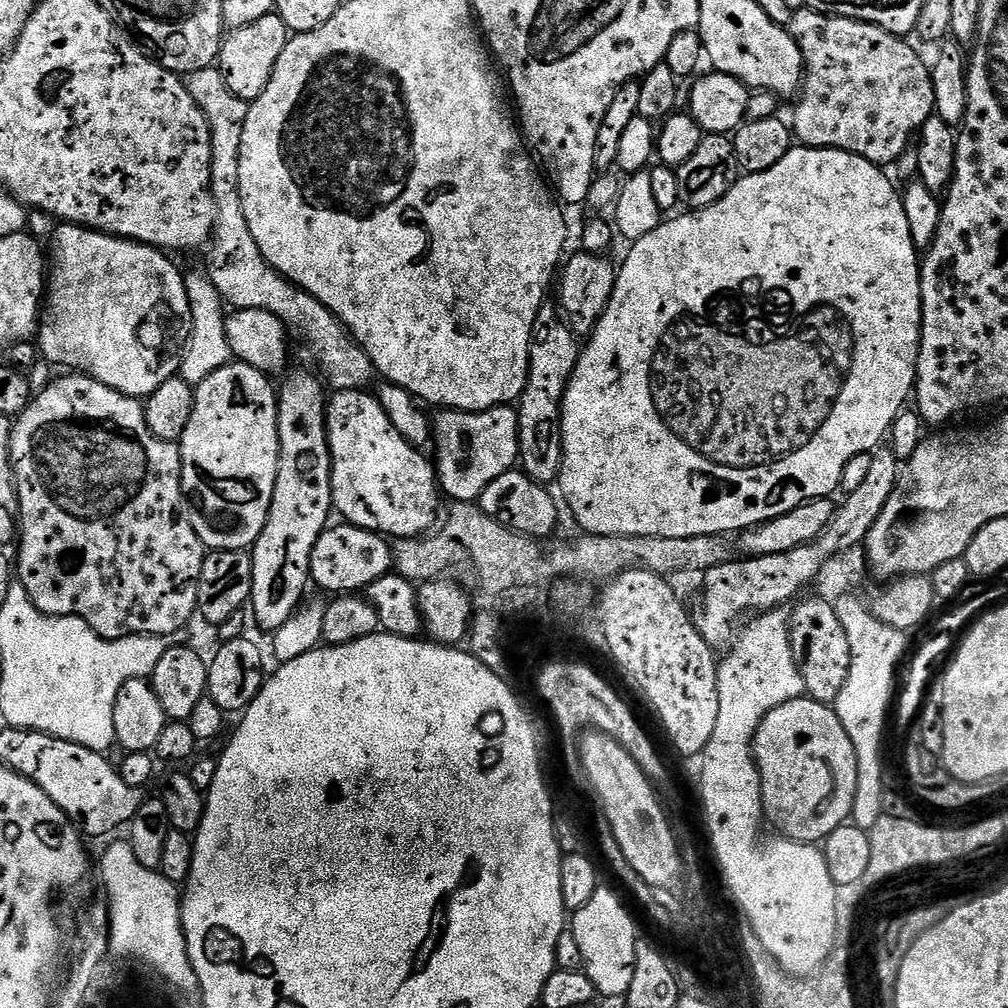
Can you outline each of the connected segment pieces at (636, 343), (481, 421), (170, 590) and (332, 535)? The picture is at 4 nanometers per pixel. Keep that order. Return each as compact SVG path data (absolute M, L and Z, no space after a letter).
M793 146L793 148L792 148L792 149L791 149L791 150L789 150L789 151L788 151L788 153L787 153L787 154L786 154L786 158L782 158L782 162L778 162L778 166L774 166L774 167L773 167L773 168L771 168L771 169L770 169L770 171L769 171L769 172L753 172L753 173L751 173L751 174L744 174L744 175L741 175L741 177L740 177L740 179L739 179L739 180L737 180L737 181L736 181L736 186L735 186L735 188L732 188L732 189L730 189L730 190L729 190L729 192L727 192L727 193L726 193L726 195L725 195L725 196L724 196L724 197L722 197L722 199L720 199L720 200L719 200L719 201L718 201L718 202L714 202L714 203L713 203L713 204L711 204L711 206L710 206L710 207L708 207L708 208L702 208L702 209L699 209L699 210L688 210L688 211L685 211L685 213L686 213L686 214L685 214L685 216L678 216L678 215L679 215L679 214L676 214L676 215L673 215L673 216L672 216L672 217L674 217L674 218L673 218L673 220L668 220L668 219L665 219L665 220L664 220L664 221L663 221L663 222L661 222L661 224L660 224L660 225L659 225L659 226L658 226L658 227L657 227L657 228L655 228L655 229L654 229L654 230L650 230L650 234L646 234L646 235L645 235L645 236L644 236L644 237L642 237L642 238L641 238L641 239L640 239L640 240L637 240L637 241L635 241L635 243L633 243L633 244L632 244L632 245L631 245L631 247L629 247L629 248L632 248L632 249L630 249L630 250L629 250L629 252L628 252L628 257L626 257L626 258L625 258L625 260L624 260L624 265L623 265L623 264L622 264L622 263L621 263L621 264L620 264L620 265L619 265L619 268L618 268L618 275L617 275L617 278L616 278L616 285L615 285L615 286L614 286L614 290L613 290L613 291L612 291L612 297L611 297L611 298L610 298L610 302L609 302L609 303L608 303L608 305L607 305L607 306L606 306L606 310L605 310L605 311L604 311L604 315L603 315L603 316L601 316L601 318L600 318L600 321L598 321L598 323L597 323L597 324L596 324L596 327L595 327L595 328L593 328L593 329L592 329L592 331L591 331L591 333L590 333L590 339L592 339L592 341L590 341L590 342L589 342L589 344L588 344L588 348L587 348L587 344L586 344L586 362L581 362L581 363L579 363L579 364L577 364L577 365L576 365L576 373L574 373L574 375L572 375L572 382L571 382L571 387L572 387L572 388L573 388L573 389L575 389L575 388L592 388L592 436L591 436L591 434L590 434L590 433L588 433L588 432L583 432L583 430L582 430L582 429L580 429L580 428L572 428L572 429L570 429L570 430L569 430L569 432L568 432L568 429L567 429L567 431L565 431L565 432L564 432L564 433L563 433L563 437L564 437L564 457L563 457L563 458L562 458L562 466L561 466L561 467L560 467L560 474L559 474L559 477L558 477L558 485L559 485L559 484L560 484L560 492L561 492L561 493L560 493L560 492L559 492L559 495L560 495L560 496L561 496L561 497L562 497L562 500L563 500L563 496L562 496L562 495L564 495L564 500L565 500L565 502L566 502L566 503L568 503L568 508L569 508L569 510L570 510L570 511L572 511L572 516L573 516L573 518L574 518L574 519L576 519L576 520L577 520L577 522L578 522L578 523L580 523L580 524L581 524L581 526L582 526L582 527L584 527L584 529L583 529L583 531L584 531L584 532L585 532L585 533L587 533L587 535L589 535L589 536L645 536L645 537L646 537L646 538L694 538L694 537L695 537L695 536L714 536L714 537L717 537L717 538L720 538L720 537L723 537L723 535L722 535L722 534L723 534L723 532L733 532L733 534L739 534L739 533L741 533L741 532L743 532L743 531L745 531L745 530L747 530L747 529L750 529L750 528L756 528L756 527L758 527L758 526L759 526L759 525L760 525L760 524L767 524L767 523L768 523L768 521L769 521L769 520L777 520L777 518L779 518L779 517L780 517L780 516L786 516L786 515L789 515L789 514L792 514L792 513L795 513L795 512L796 512L796 511L797 511L797 510L800 510L800 509L803 509L803 508L800 508L800 507L802 507L802 506L803 506L803 504L804 504L804 503L806 503L806 502L807 502L807 500L820 500L820 499L822 499L822 498L823 498L823 496L828 496L828 495L830 495L830 494L831 494L831 492L832 492L832 491L834 491L834 490L835 490L835 491L837 491L837 489L839 489L839 488L840 488L840 479L841 479L841 478L842 478L842 474L843 474L843 473L844 473L844 471L845 471L845 470L846 470L846 466L847 466L847 465L848 465L848 464L849 464L849 463L850 463L850 461L852 461L852 460L853 460L853 459L854 459L854 458L855 458L855 457L856 457L856 456L862 456L862 455L865 455L865 454L868 454L868 453L871 453L871 452L872 452L872 451L873 451L873 450L872 450L872 449L871 449L871 448L876 448L876 447L878 447L878 446L879 446L879 444L880 444L880 443L882 443L882 442L883 442L883 440L884 440L884 443L885 443L885 440L886 440L886 437L887 437L887 436L888 436L888 435L889 435L889 433L891 433L891 431L892 431L892 424L893 424L893 423L894 423L894 422L895 422L895 421L896 421L896 418L897 418L897 416L899 416L899 415L900 415L900 413L901 413L901 412L903 412L903 411L905 411L905 408L906 408L906 405L907 405L907 404L904 404L904 403L906 403L906 402L907 402L907 400L910 400L910 397L911 397L911 396L912 396L912 395L913 395L913 392L914 392L914 389L915 389L915 386L916 386L916 363L917 363L917 362L918 362L918 358L919 358L919 357L920 357L920 330L921 330L921 327L922 327L922 325L923 325L923 323L924 323L924 303L923 303L923 302L922 302L922 298L921 298L921 297L920 297L920 269L921 269L921 267L922 267L922 256L921 256L921 253L920 253L920 252L919 252L919 251L918 251L918 249L917 249L917 247L916 247L916 243L915 243L915 242L914 242L914 238L913 238L913 237L912 237L912 235L911 235L911 234L910 234L910 222L906 222L906 210L905 210L905 209L904 209L904 201L903 201L903 199L902 199L902 196L901 196L901 193L900 193L900 192L899 192L899 191L898 191L898 188L897 188L897 192L896 192L896 188L895 188L895 186L894 186L894 185L892 185L892 180L891 180L891 178L890 178L890 177L888 177L888 176L887 176L887 174L886 174L886 173L884 173L884 172L887 172L887 171L885 171L885 169L884 169L884 168L883 168L883 167L881 167L881 165L878 165L878 164L872 164L872 163L870 163L870 162L869 162L869 160L867 160L867 159L866 159L866 158L862 158L862 157L861 157L861 156L859 156L859 155L858 155L858 154L854 154L854 153L853 153L853 152L844 152L844 151L842 151L842 149L841 149L841 148L806 148L806 147L803 147L803 146Z
M512 406L491 408L485 412L458 412L455 410L440 410L432 420L432 434L434 437L434 467L436 479L441 493L449 496L449 501L457 504L475 504L495 480L517 467L520 459L520 417L517 409Z
M64 374L61 380L53 382L49 388L44 388L35 393L32 401L27 404L20 413L15 417L12 426L12 438L10 440L10 449L12 451L12 475L16 482L16 503L18 505L18 549L20 548L20 557L14 560L14 572L20 583L26 590L26 594L34 602L34 606L38 606L38 610L42 610L47 616L76 616L80 620L84 620L95 630L103 640L125 640L128 636L162 636L171 638L179 628L184 628L188 624L188 619L198 612L196 599L200 593L200 575L204 566L204 557L206 549L203 542L198 538L196 533L196 525L184 513L184 504L186 508L186 497L184 495L184 479L182 477L182 462L180 461L180 450L176 444L166 442L162 438L155 436L148 425L148 414L145 405L141 403L135 396L127 396L118 390L114 390L110 386L106 386L102 382L92 380L89 376L83 374Z
M340 522L340 525L329 527L320 535L312 555L312 579L324 592L336 592L332 594L360 594L371 584L378 582L383 576L389 575L394 568L394 548L385 537L378 532L367 532L365 528L356 528L353 524Z

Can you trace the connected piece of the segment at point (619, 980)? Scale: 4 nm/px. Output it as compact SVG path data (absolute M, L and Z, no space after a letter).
M607 886L598 888L594 898L586 906L575 909L573 916L576 917L573 920L571 917L570 931L581 950L586 975L590 982L594 982L597 993L601 997L627 997L630 982L634 982L634 966L638 958L638 948L642 943L635 918Z

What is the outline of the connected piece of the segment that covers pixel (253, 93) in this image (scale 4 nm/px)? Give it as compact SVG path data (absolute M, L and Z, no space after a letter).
M275 14L258 18L258 22L231 33L221 43L218 57L218 67L222 78L226 78L226 86L230 86L238 98L249 102L257 100L262 90L266 90L274 74L274 66L278 66L278 58L282 58L282 50L286 50L289 39L286 22L282 22L282 18Z

